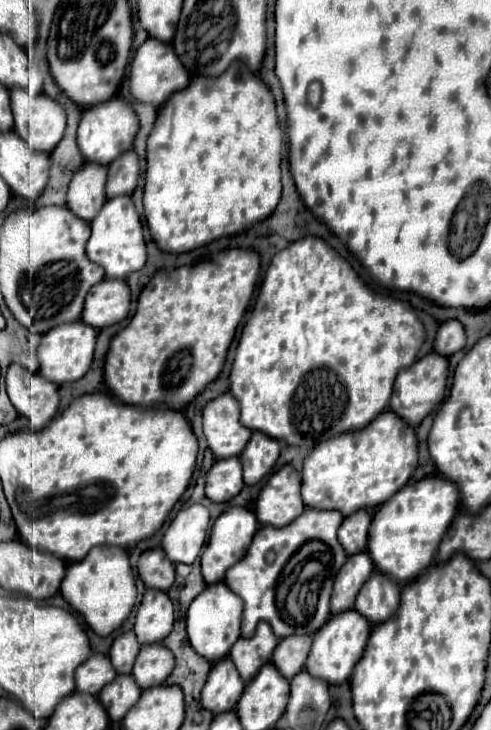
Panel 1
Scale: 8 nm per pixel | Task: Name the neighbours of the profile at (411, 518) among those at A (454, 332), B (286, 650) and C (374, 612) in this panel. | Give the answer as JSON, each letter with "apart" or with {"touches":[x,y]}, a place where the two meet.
{"A":"apart","B":"apart","C":{"touches":[389,578]}}

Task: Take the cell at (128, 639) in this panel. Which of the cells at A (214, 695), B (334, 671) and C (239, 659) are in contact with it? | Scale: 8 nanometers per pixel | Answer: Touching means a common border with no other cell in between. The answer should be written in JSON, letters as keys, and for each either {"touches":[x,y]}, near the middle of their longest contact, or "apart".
{"A":"apart","B":"apart","C":"apart"}

